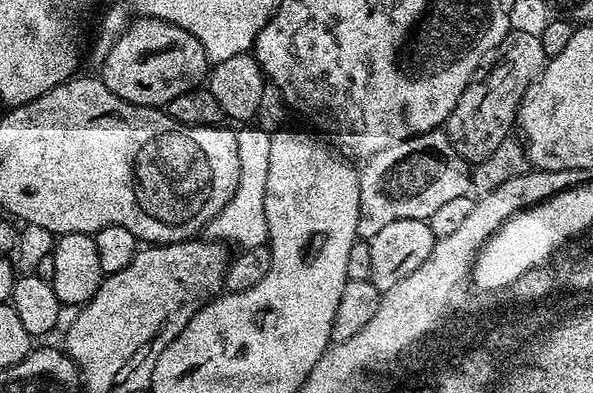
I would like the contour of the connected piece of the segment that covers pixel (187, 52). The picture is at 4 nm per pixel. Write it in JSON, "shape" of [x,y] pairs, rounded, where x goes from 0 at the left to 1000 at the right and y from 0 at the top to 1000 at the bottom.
{"shape":[[[234,43],[241,46],[231,48],[229,56],[228,48],[216,53],[204,92],[170,153],[170,168],[174,168],[170,206],[177,214],[177,224],[184,224],[184,234],[204,244],[204,254],[221,260],[226,270],[280,275],[293,247],[327,229],[351,196],[352,150],[339,102],[332,102],[332,92],[325,92],[325,81],[272,46]]]}

